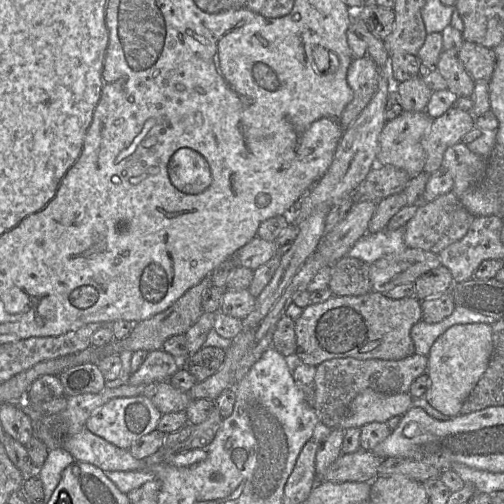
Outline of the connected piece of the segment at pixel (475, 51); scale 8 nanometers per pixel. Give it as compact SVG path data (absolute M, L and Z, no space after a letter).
M464 40L458 58L474 81L490 81L496 65L493 49Z

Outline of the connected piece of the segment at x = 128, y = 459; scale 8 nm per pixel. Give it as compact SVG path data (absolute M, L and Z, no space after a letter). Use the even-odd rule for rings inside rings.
M83 428L77 434L67 438L62 448L69 452L75 461L90 463L104 472L111 471L139 471L148 470L150 464L145 459L134 458L128 449L119 448L105 439L93 434L87 428Z

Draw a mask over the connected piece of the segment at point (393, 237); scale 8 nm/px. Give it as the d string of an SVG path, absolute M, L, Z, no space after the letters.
M405 226L395 230L387 228L366 233L347 253L349 257L359 258L369 265L390 255L400 254L408 247L405 244Z

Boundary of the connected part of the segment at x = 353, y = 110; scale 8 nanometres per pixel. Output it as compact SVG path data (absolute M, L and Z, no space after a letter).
M368 55L353 59L347 72L347 81L354 97L341 115L344 132L367 106L378 89L380 68Z

